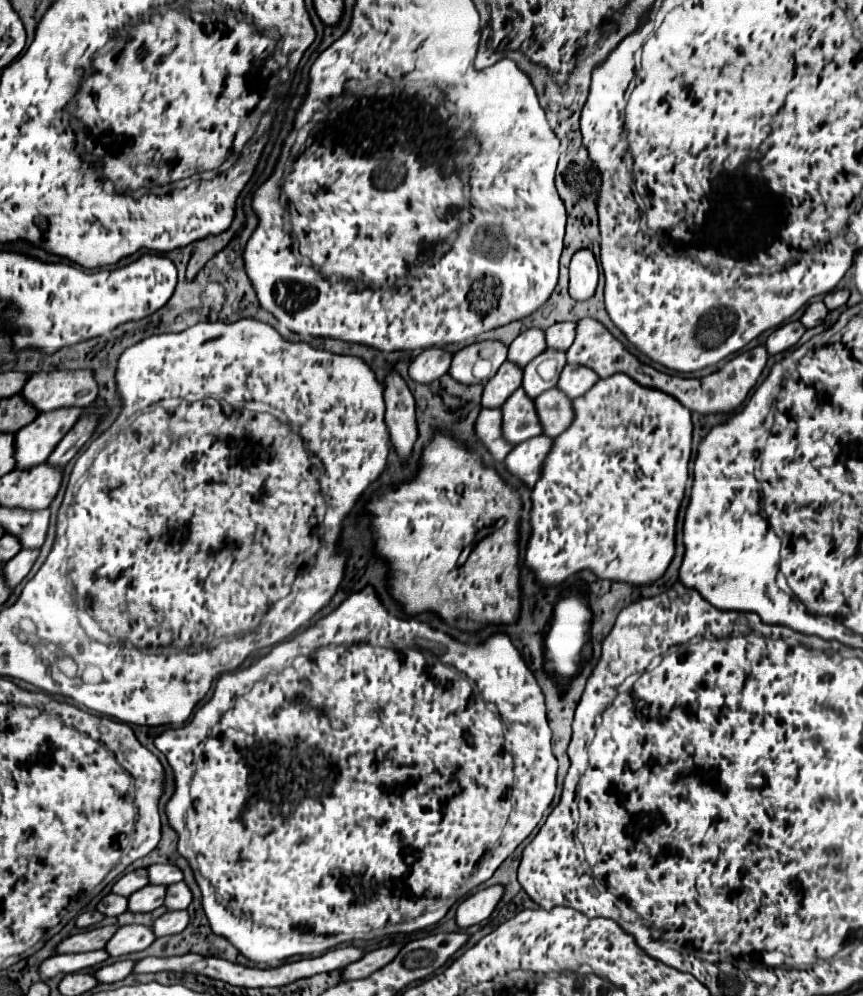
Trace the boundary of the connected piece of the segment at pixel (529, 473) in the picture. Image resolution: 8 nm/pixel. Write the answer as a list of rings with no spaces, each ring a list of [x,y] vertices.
[[[536,436],[514,446],[510,454],[504,458],[506,470],[518,480],[522,480],[528,488],[532,488],[540,478],[542,460],[548,454],[550,446],[552,446],[552,438],[548,436]]]

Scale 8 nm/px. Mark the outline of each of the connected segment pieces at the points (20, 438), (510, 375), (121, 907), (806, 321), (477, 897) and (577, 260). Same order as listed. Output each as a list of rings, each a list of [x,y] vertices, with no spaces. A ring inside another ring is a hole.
[[[60,408],[38,414],[28,426],[14,434],[16,468],[34,468],[50,456],[64,434],[76,424],[82,408]]]
[[[504,362],[496,376],[488,380],[482,392],[482,406],[484,408],[500,408],[506,398],[522,384],[522,370],[510,362]]]
[[[108,894],[98,902],[96,908],[104,916],[120,916],[122,912],[126,912],[126,906],[128,906],[128,898],[116,896],[116,894]]]
[[[818,300],[818,302],[812,302],[812,304],[806,308],[806,312],[804,312],[804,316],[800,318],[800,322],[802,322],[806,328],[814,328],[814,326],[818,326],[818,324],[824,322],[826,314],[828,314],[828,308],[824,306],[824,302]]]
[[[492,886],[492,888],[480,890],[480,892],[468,896],[456,910],[458,928],[468,928],[472,924],[486,920],[492,914],[492,910],[496,908],[500,898],[502,898],[500,886]]]
[[[578,250],[570,262],[570,296],[574,296],[574,300],[588,300],[594,296],[596,284],[598,264],[592,250]]]

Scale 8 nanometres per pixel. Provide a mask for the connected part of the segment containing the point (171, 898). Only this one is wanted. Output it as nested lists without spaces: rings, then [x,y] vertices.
[[[184,882],[178,884],[170,884],[166,888],[166,898],[164,898],[164,906],[168,910],[186,910],[188,904],[192,902],[192,894],[188,890],[188,886]]]

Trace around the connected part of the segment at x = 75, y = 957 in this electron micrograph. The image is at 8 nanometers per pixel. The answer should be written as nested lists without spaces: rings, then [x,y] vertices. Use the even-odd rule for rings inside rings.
[[[94,950],[86,954],[56,954],[42,962],[42,968],[38,968],[38,974],[42,978],[54,978],[56,974],[74,974],[84,968],[102,964],[106,958],[108,954],[104,950]]]

